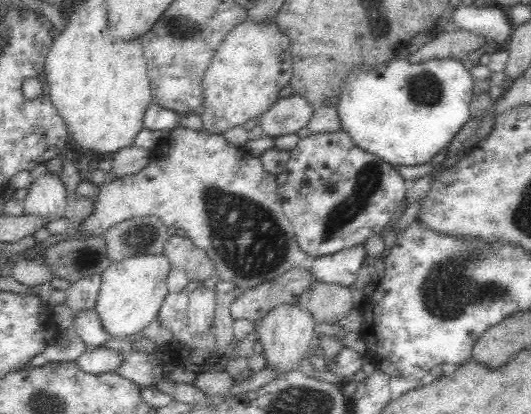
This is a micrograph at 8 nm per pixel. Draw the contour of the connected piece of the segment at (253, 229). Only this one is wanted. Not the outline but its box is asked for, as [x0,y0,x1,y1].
[73,127,311,290]

